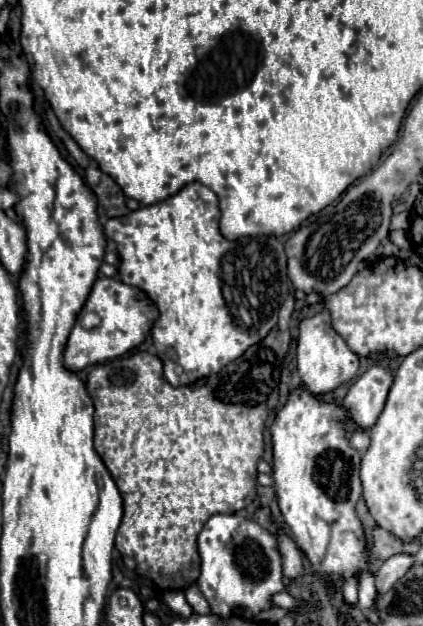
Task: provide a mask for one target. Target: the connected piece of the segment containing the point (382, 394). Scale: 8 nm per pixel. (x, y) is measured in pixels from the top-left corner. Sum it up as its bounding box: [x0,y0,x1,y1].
[342,364,392,430]

